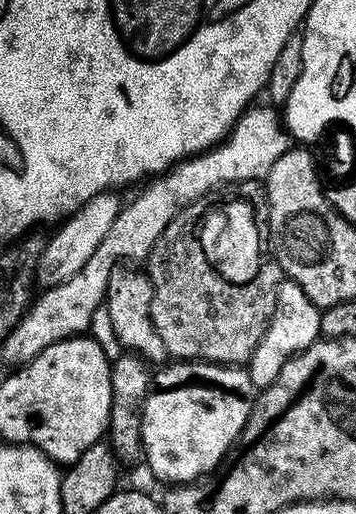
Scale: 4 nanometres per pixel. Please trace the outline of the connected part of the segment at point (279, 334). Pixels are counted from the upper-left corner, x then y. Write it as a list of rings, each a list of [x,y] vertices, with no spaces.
[[[283,279],[276,291],[276,311],[272,311],[272,319],[248,362],[255,390],[267,389],[276,379],[276,375],[280,375],[288,359],[307,349],[313,341],[319,340],[321,314],[322,310],[312,303],[312,299],[308,299],[308,295],[304,295],[304,291],[295,281]]]

